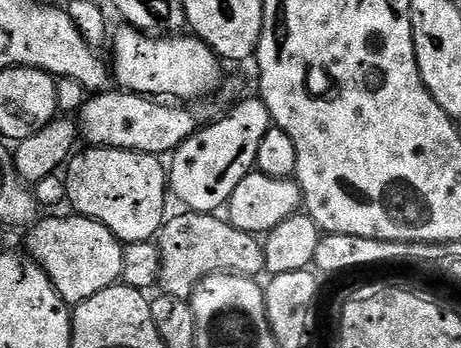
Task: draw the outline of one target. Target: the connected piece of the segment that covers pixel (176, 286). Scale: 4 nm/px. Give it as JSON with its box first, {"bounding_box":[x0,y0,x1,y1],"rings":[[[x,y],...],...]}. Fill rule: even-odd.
{"bounding_box":[156,213,266,301],"rings":[[[192,213],[177,216],[163,224],[156,244],[160,251],[158,285],[167,297],[189,301],[196,287],[213,273],[239,273],[257,278],[266,273],[266,246],[253,233],[241,233],[229,220],[213,213]]]}

